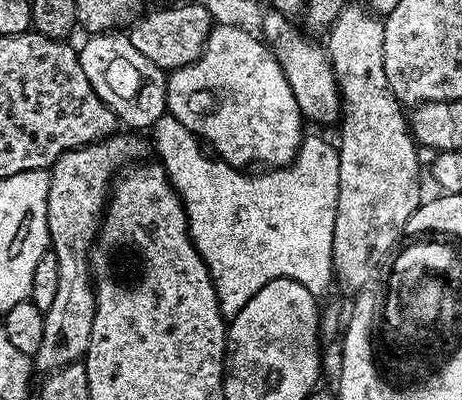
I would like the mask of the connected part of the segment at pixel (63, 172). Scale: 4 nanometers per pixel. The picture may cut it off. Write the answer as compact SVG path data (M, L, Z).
M112 134L96 144L74 148L51 165L51 185L47 199L47 234L50 247L57 254L57 266L61 270L61 283L53 306L43 313L45 335L41 346L33 358L36 373L50 374L67 364L82 361L87 355L89 338L93 334L93 314L95 313L95 289L89 271L89 253L103 223L103 213L107 206L113 181L132 162L139 162L149 152L143 145L142 135Z

